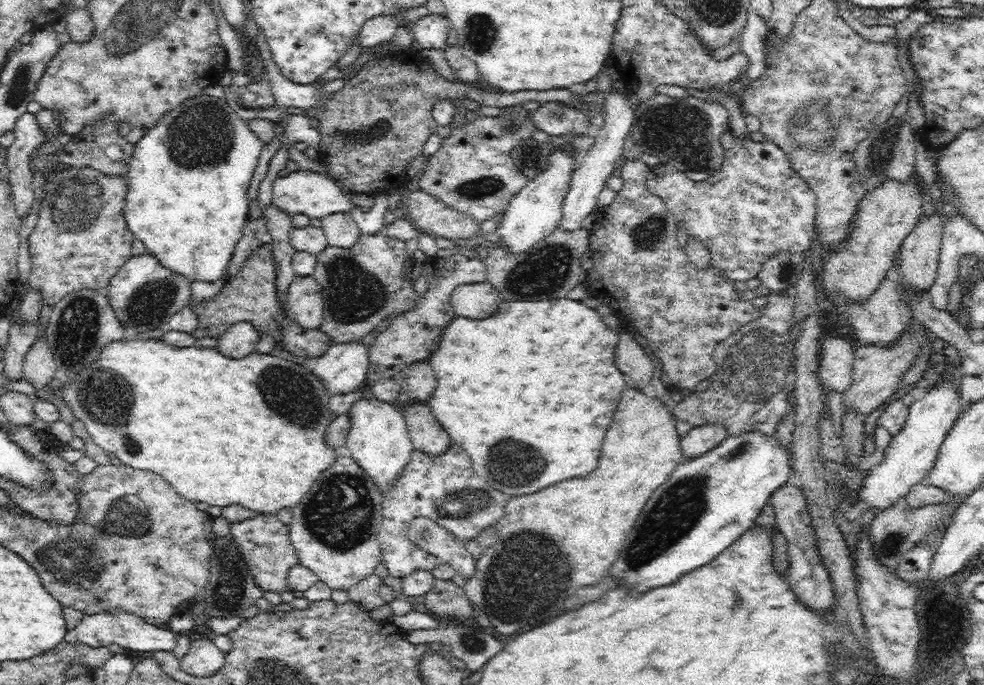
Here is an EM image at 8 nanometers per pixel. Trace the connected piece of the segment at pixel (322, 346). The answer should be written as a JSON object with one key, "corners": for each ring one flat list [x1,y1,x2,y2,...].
{"corners":[[269,243,259,246,253,250,236,277,225,282,220,292,210,300,197,302,193,308,198,316,199,327,205,329,207,336,218,338,222,336,233,324,248,321,260,336,272,334,275,339,275,348,283,348,288,353,302,358,322,356,326,349,332,345,331,338,322,332,320,328,306,330,294,319,287,316,284,304,281,304,276,288,276,267,273,257,273,248]]}

